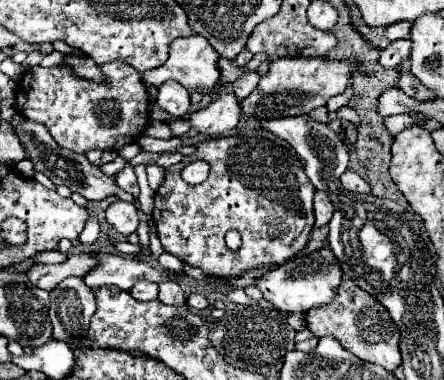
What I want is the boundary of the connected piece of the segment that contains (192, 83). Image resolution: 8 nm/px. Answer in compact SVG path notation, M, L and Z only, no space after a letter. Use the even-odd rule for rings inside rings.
M190 35L186 39L174 39L174 43L170 43L168 61L160 69L150 69L150 73L144 73L142 79L146 85L156 85L156 87L160 87L168 79L174 79L180 85L184 85L188 91L194 91L198 87L210 91L216 87L216 83L220 79L220 69L216 63L218 63L218 53L214 53L214 49L210 49L208 41L204 37Z

